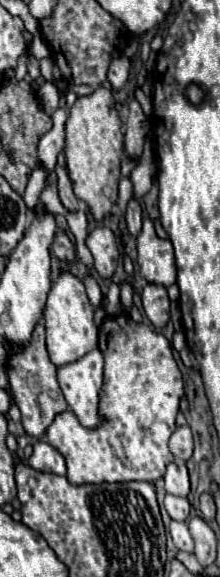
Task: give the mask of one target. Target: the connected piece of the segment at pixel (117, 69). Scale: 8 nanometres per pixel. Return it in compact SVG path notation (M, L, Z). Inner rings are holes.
M117 57L111 61L111 67L109 67L109 83L113 85L113 89L123 89L123 85L127 83L127 77L129 77L129 59L127 57Z

